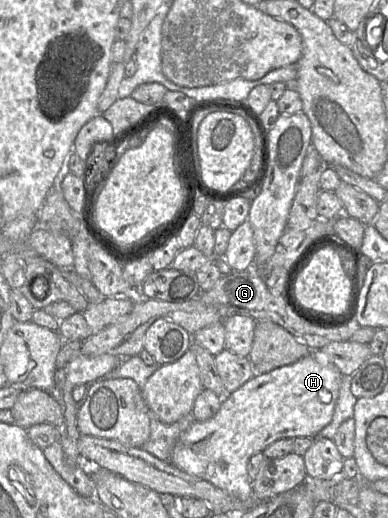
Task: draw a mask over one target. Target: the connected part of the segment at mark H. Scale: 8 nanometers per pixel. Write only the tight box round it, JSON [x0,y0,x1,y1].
[170,350,342,500]

